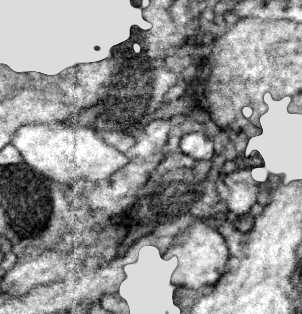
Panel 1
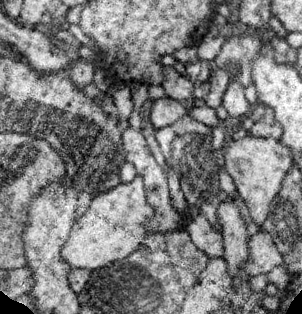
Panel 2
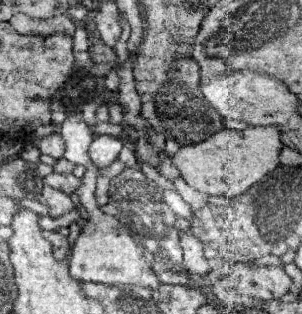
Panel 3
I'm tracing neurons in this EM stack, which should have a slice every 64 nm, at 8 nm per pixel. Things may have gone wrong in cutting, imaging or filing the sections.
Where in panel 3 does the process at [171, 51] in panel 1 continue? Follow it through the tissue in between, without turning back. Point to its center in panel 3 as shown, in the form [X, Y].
[100, 53]

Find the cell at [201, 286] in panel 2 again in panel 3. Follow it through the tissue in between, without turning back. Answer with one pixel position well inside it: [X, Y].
[245, 285]

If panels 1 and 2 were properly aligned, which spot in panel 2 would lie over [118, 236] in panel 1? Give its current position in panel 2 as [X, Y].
[202, 226]

